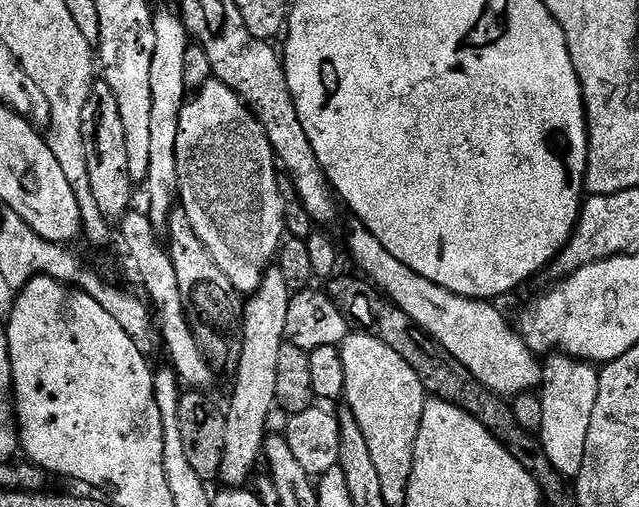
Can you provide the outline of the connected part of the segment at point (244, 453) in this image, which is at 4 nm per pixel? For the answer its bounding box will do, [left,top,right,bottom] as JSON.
[219,266,293,490]

